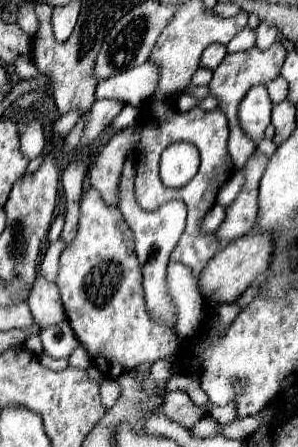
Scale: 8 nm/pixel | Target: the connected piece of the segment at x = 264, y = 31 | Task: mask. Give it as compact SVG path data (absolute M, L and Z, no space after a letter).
M260 23L258 29L256 29L256 45L258 45L260 49L268 49L268 47L274 43L276 33L278 33L278 29L276 29L274 25Z

